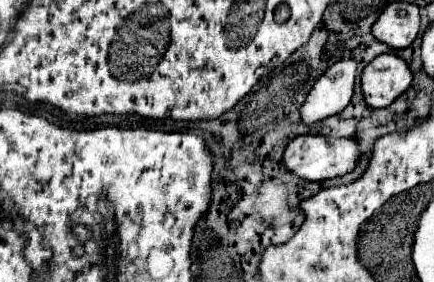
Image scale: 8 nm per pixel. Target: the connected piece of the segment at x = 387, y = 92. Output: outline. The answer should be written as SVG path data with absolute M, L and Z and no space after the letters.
M394 53L378 55L362 71L360 87L364 103L370 109L388 107L412 83L412 71L404 59Z

